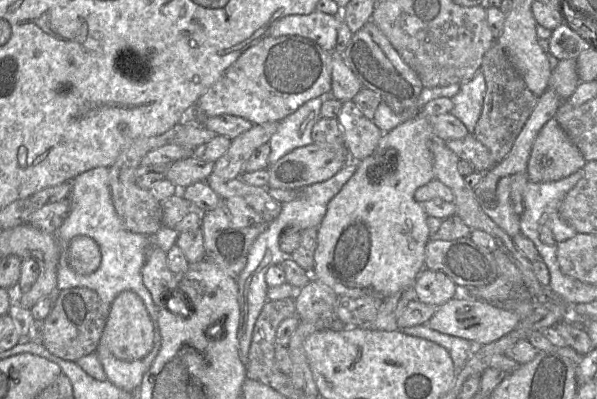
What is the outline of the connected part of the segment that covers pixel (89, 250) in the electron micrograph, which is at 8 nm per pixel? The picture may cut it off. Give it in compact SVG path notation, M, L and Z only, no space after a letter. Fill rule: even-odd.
M73 237L65 244L65 251L70 267L78 274L89 275L100 266L100 248L92 238Z

